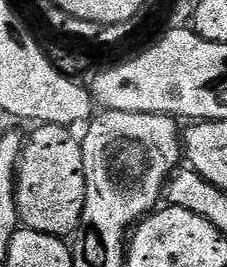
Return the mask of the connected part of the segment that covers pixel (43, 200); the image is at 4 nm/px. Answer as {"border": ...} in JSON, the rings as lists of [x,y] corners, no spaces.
{"border":[[[38,124],[33,134],[24,138],[21,159],[17,164],[16,199],[18,219],[24,228],[43,235],[68,238],[78,232],[87,195],[83,175],[83,151],[72,128]]]}

